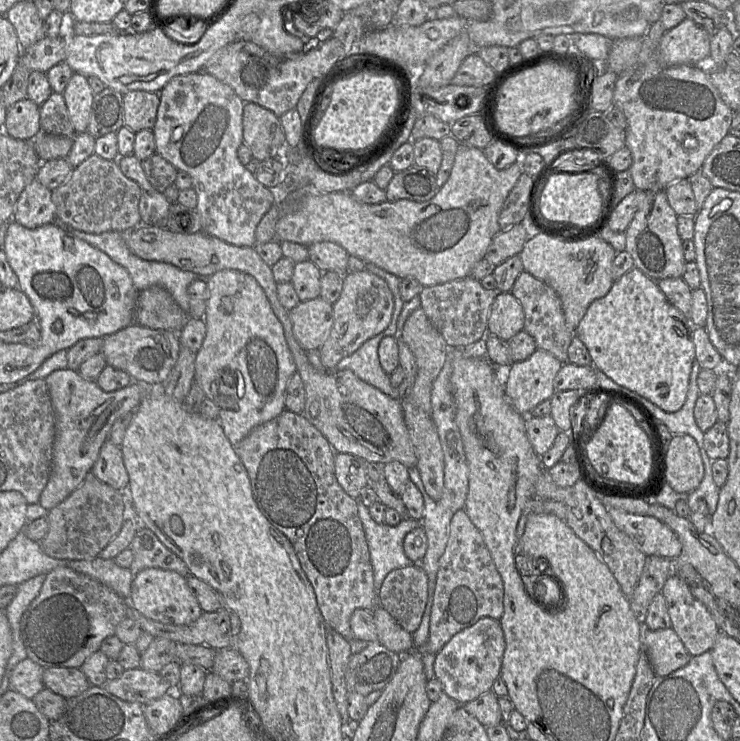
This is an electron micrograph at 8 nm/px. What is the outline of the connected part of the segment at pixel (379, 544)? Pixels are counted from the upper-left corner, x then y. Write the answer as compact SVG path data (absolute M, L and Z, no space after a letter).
M358 502L358 514L362 522L363 530L368 543L368 549L374 572L374 588L378 595L382 584L392 570L410 566L414 564L405 554L403 541L407 533L414 528L421 525L418 520L412 518L403 518L403 520L396 526L389 526L385 523L376 523L369 514L369 507L363 505L362 502Z

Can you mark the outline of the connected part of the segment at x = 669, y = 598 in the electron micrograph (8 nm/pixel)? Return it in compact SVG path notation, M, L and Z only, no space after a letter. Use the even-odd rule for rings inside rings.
M677 575L668 577L661 590L665 600L672 628L691 656L711 650L720 630L706 606L691 593L688 585Z

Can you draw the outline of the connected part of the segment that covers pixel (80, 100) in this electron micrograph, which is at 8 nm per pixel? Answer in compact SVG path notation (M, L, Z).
M73 73L62 94L76 134L86 132L94 98L87 76Z

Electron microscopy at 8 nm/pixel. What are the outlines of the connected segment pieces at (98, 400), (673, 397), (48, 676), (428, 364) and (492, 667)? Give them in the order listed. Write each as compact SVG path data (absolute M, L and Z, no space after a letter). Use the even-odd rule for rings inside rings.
M69 368L50 373L45 382L55 413L55 437L52 470L38 503L49 511L84 482L98 459L100 448L108 439L114 422L123 414L135 411L150 386L135 381L122 389L105 392L95 381L84 379L77 371Z
M634 267L615 280L610 291L593 301L575 330L587 347L593 366L615 383L634 391L666 412L676 412L686 401L692 365L696 360L693 332L696 327L672 305L659 288L658 282Z
M82 667L44 668L43 683L46 688L66 699L80 695L91 686L89 679L82 671Z
M418 307L409 316L400 334L394 337L406 343L415 357L416 376L407 397L411 397L420 408L431 415L432 385L443 365L449 359L451 349L421 307Z
M483 617L475 624L456 633L436 654L435 677L441 682L443 691L460 705L470 702L492 690L500 676L505 637L500 620Z

